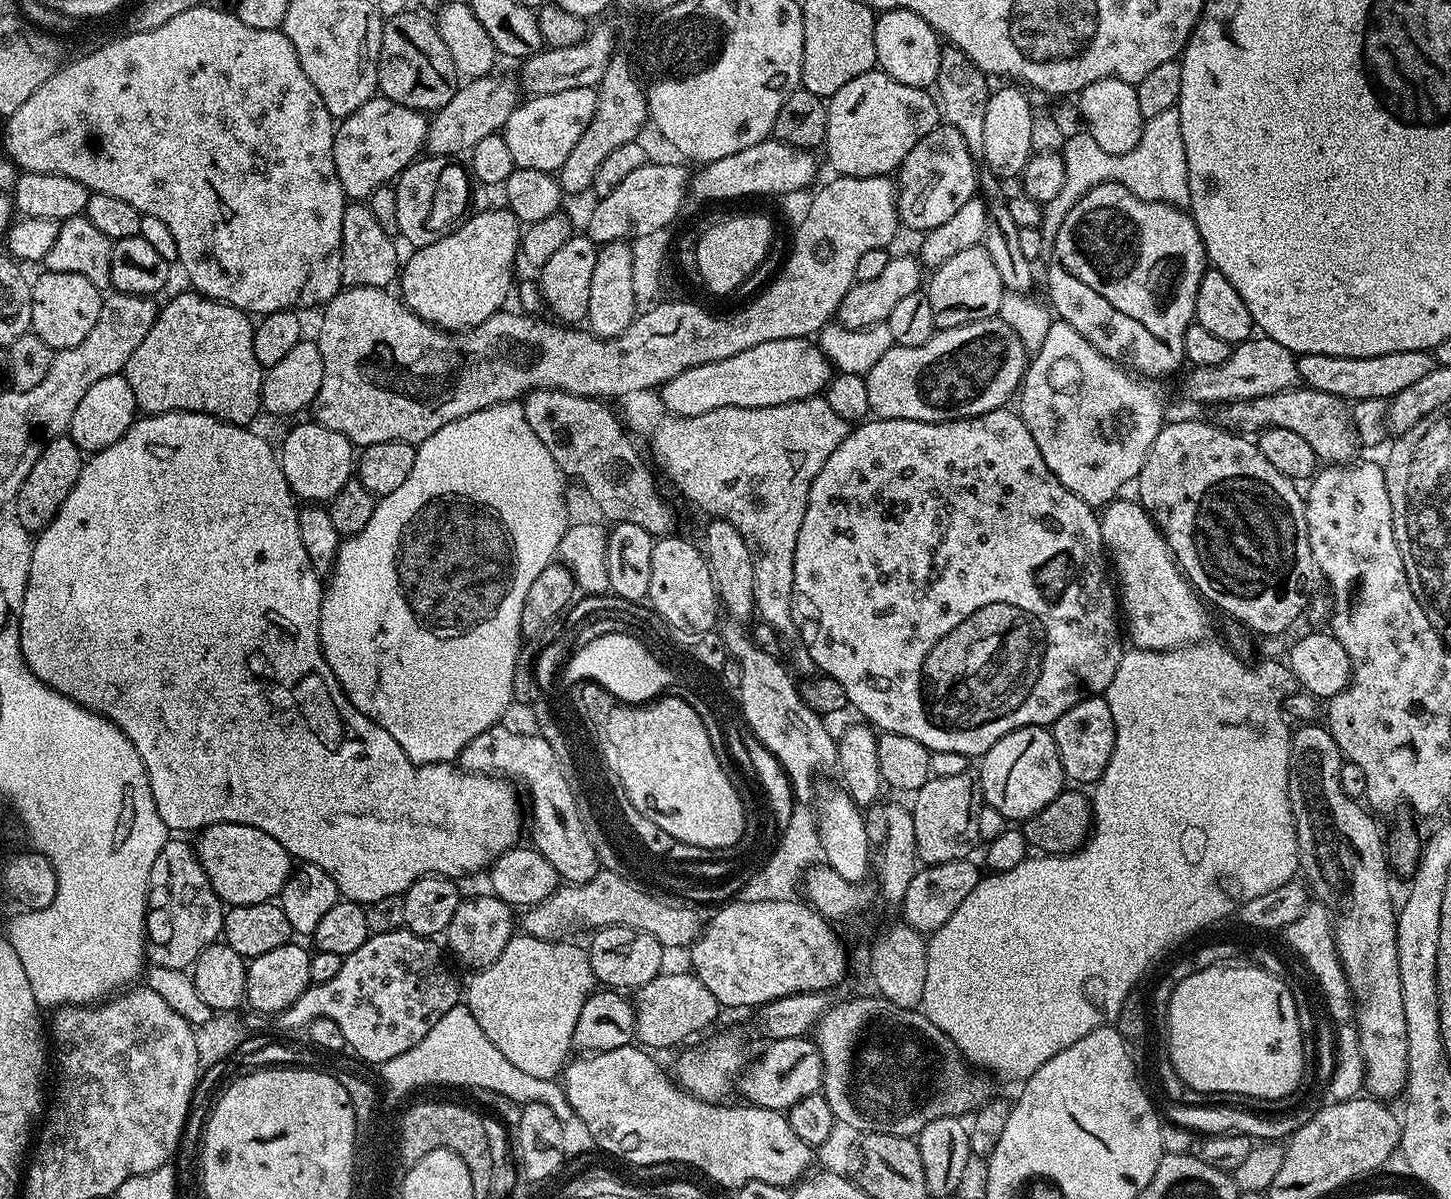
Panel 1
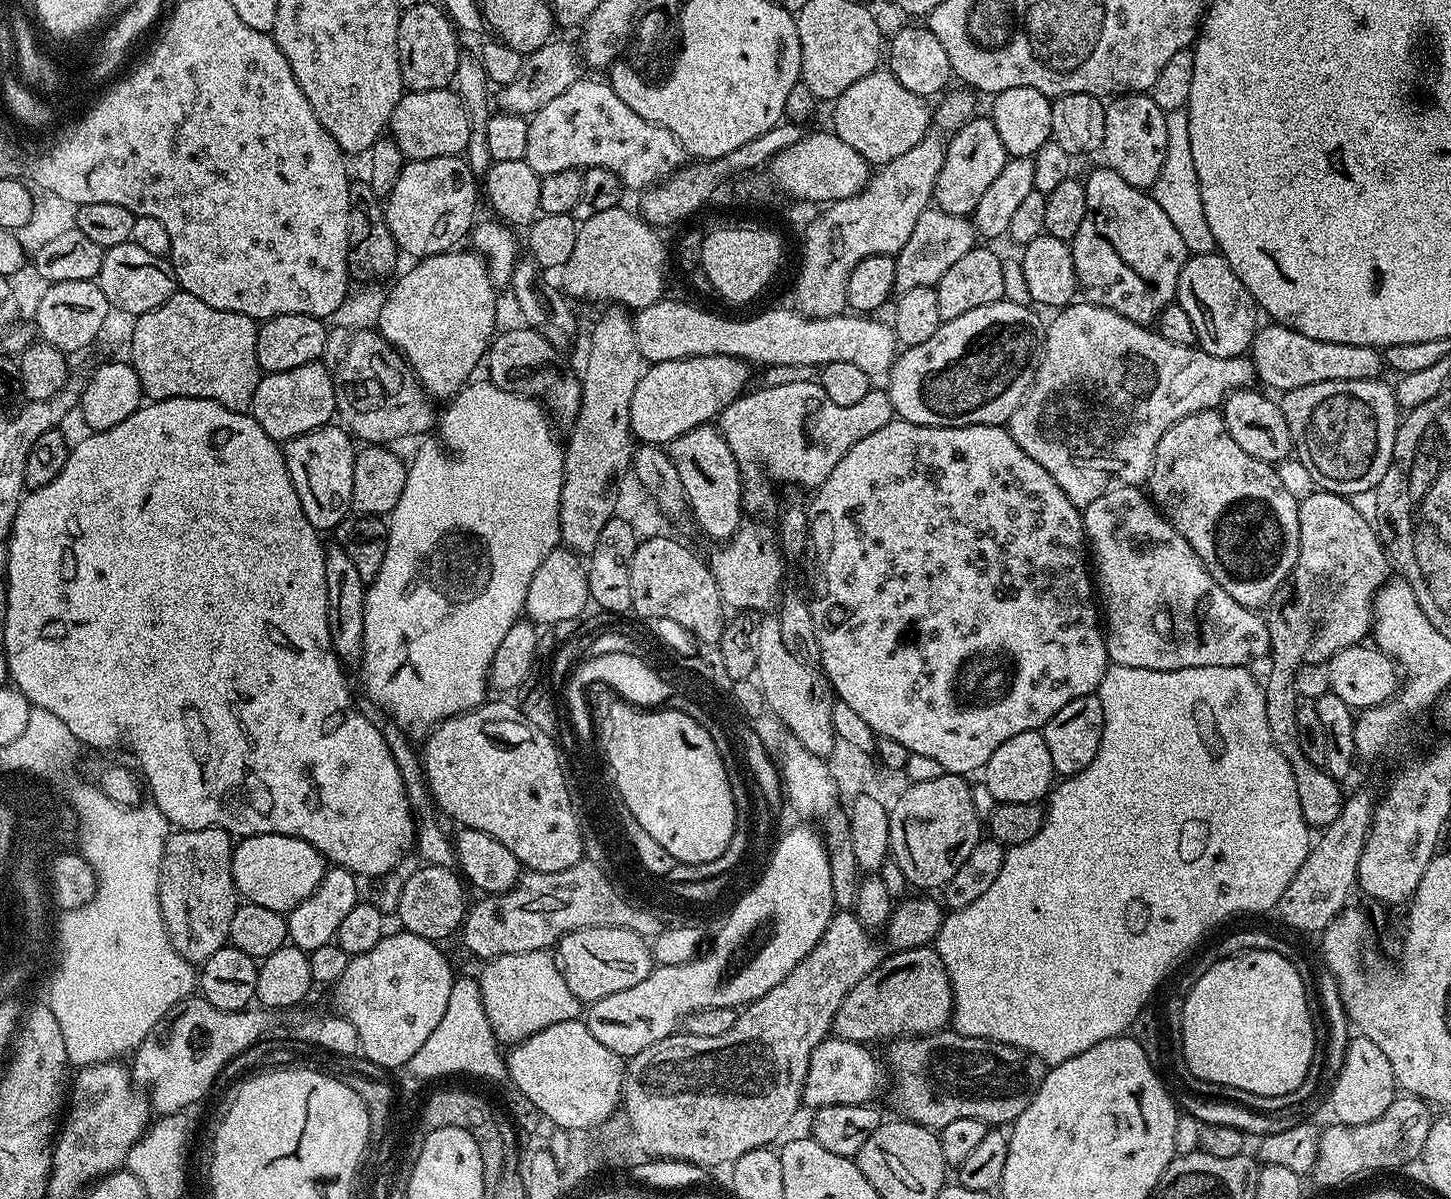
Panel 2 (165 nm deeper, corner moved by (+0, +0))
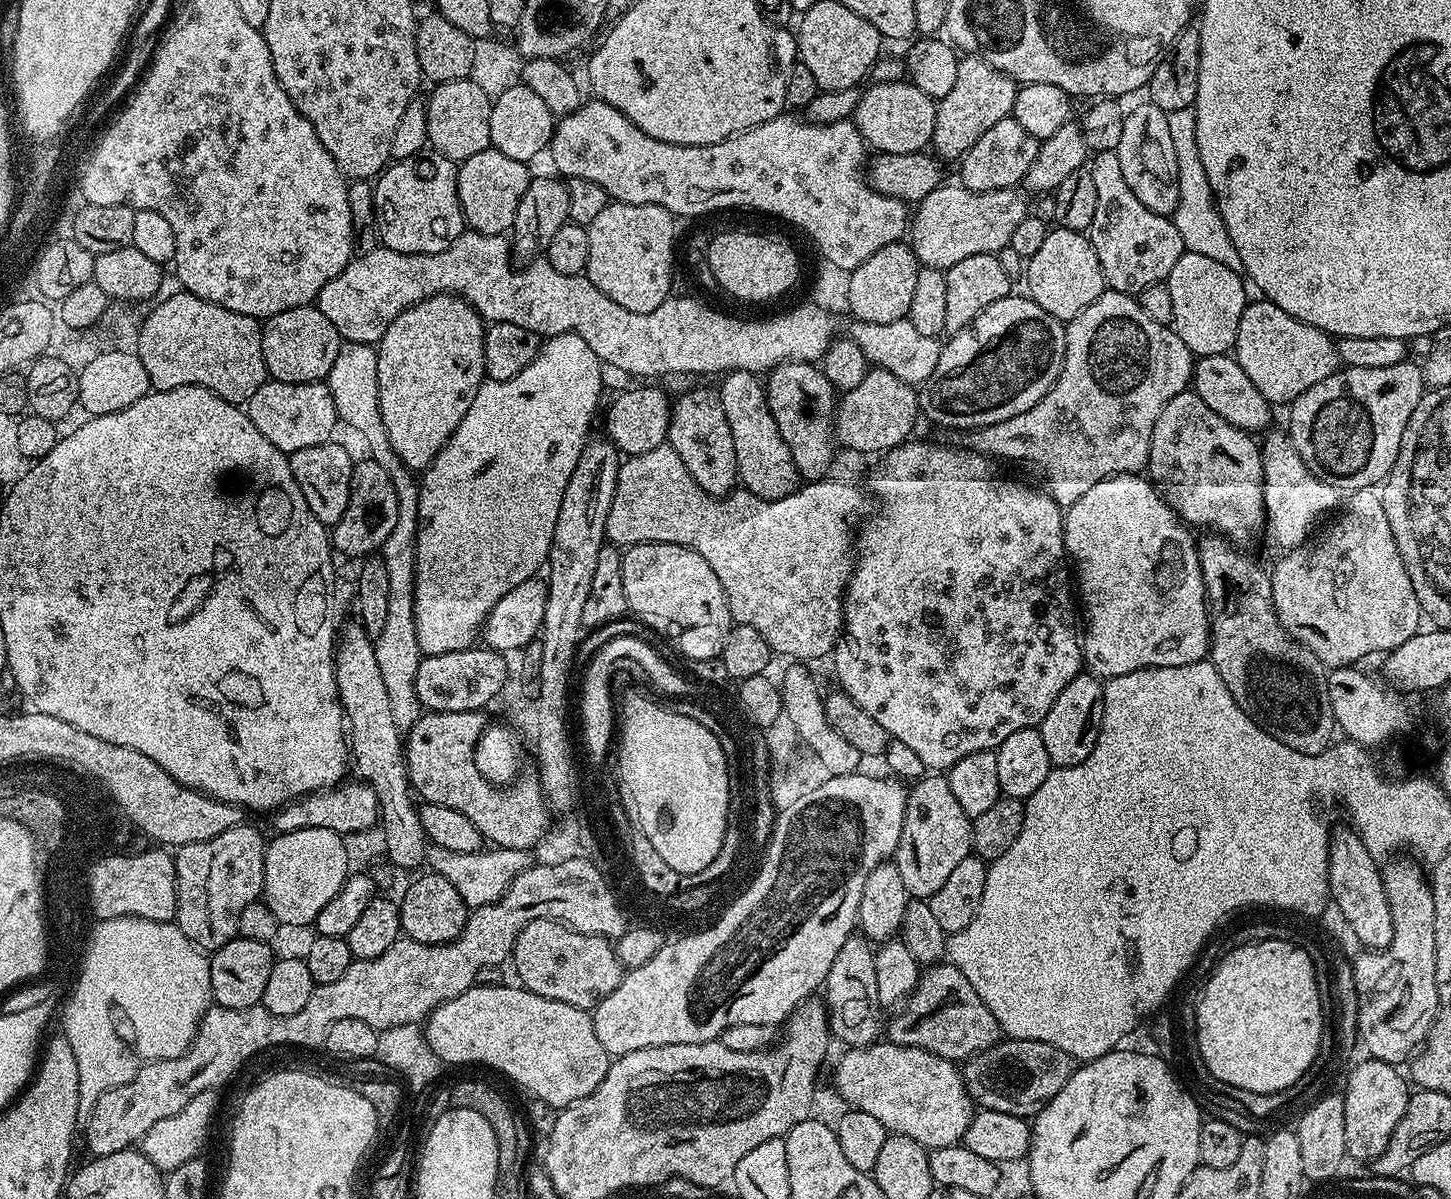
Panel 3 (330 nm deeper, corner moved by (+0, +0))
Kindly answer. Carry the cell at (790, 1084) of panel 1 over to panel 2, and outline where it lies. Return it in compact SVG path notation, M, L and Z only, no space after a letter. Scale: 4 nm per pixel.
M829 1038L810 1054L810 1066L804 1079L802 1100L809 1109L815 1110L831 1104L868 1104L880 1092L880 1083L886 1076L882 1064L872 1057L871 1047L849 1040Z

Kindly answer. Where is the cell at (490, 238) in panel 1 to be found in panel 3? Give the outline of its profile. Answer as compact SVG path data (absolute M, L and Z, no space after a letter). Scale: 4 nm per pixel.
M445 294L443 296L431 296L406 310L402 310L402 314L398 314L398 318L394 318L394 322L390 322L386 334L382 334L382 338L376 348L376 357L378 358L378 398L380 399L380 409L382 410L382 426L386 426L390 446L394 446L394 454L398 454L398 458L402 458L406 468L411 470L427 468L436 455L440 453L442 446L446 446L446 442L454 434L454 430L458 430L458 422L462 422L466 410L470 410L470 402L474 402L474 394L478 394L480 385L486 379L484 370L485 331L485 321L465 300L460 296Z

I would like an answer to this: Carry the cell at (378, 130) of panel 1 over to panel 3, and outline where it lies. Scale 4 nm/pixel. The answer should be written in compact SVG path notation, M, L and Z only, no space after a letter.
M467 78L458 81L446 81L437 83L432 88L433 92L426 96L426 130L431 151L442 154L447 160L459 162L478 154L490 147L490 110L492 109L493 97L488 96L486 91L473 80Z

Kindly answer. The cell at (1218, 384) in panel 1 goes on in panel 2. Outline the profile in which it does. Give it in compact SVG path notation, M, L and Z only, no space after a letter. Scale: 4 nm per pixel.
M1073 302L1059 309L1053 316L1056 317L1050 322L1047 321L1046 324L1044 355L1040 357L1040 365L1036 367L1034 382L1030 386L1030 390L1026 390L1018 410L1014 410L1006 427L1014 438L1014 442L1018 442L1018 446L1022 446L1022 450L1026 450L1026 454L1030 454L1030 458L1034 458L1034 462L1038 462L1038 466L1042 466L1042 470L1046 470L1046 474L1050 474L1050 478L1054 478L1054 482L1058 482L1058 486L1062 486L1066 498L1070 498L1070 502L1074 502L1076 507L1081 510L1088 508L1090 502L1094 502L1094 498L1106 494L1112 488L1143 485L1147 481L1148 475L1152 473L1152 463L1158 442L1162 438L1162 434L1166 434L1166 430L1170 430L1170 426L1174 426L1182 418L1195 412L1211 412L1219 409L1231 392L1236 392L1240 388L1252 388L1258 380L1256 368L1247 355L1234 358L1214 358L1203 352L1199 346L1178 346L1174 342L1166 342L1166 338L1162 338L1159 332L1151 327L1134 322L1106 306Z

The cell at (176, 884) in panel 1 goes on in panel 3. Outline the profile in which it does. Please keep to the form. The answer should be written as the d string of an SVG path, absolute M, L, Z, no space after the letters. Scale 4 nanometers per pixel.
M248 822L222 830L218 838L190 842L175 849L175 923L190 942L205 953L217 952L226 942L237 939L238 917L246 906L257 903L264 890L266 836Z

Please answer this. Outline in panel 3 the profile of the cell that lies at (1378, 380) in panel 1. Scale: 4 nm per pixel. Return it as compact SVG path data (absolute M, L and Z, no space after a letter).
M1263 298L1253 299L1242 310L1238 334L1234 345L1236 361L1246 370L1250 382L1258 386L1261 394L1273 406L1291 405L1310 386L1330 378L1341 367L1336 340L1328 333L1286 314L1274 302Z

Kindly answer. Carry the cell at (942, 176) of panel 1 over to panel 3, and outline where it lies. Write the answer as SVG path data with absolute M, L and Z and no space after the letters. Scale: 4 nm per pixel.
M1011 116L1002 118L970 146L970 150L959 161L959 183L972 192L989 192L1003 188L1016 188L1023 181L1026 170L1034 166L1034 158L1040 153L1041 141L1034 138Z

